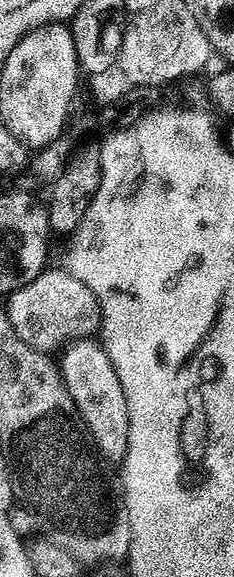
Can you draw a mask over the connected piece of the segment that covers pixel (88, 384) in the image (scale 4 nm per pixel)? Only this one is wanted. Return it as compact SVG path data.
M79 343L69 349L71 351L59 361L61 377L71 399L75 399L84 428L89 428L93 436L92 444L98 445L107 460L121 463L128 451L127 395L123 395L123 383L119 383L113 360L106 355L104 348L91 344Z

